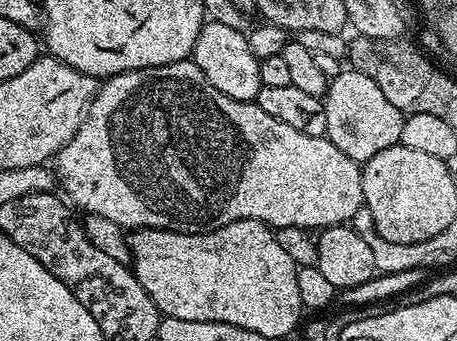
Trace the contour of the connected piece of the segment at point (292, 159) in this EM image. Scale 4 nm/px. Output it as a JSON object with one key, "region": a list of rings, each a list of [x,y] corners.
{"region":[[[191,59],[148,69],[125,71],[118,73],[116,77],[106,78],[96,88],[95,98],[91,100],[87,115],[73,139],[69,139],[69,143],[55,154],[53,172],[61,189],[63,185],[62,192],[69,198],[72,206],[80,205],[84,214],[92,213],[110,219],[125,231],[168,229],[174,233],[208,233],[234,221],[259,221],[275,231],[287,228],[322,231],[331,225],[348,224],[355,214],[364,208],[363,170],[360,162],[349,159],[345,151],[337,151],[337,147],[326,137],[304,135],[294,127],[289,127],[289,123],[273,119],[273,115],[261,111],[261,107],[254,101],[238,101],[229,99],[229,95],[221,95],[221,91],[217,91],[217,87],[213,87],[213,83],[209,83],[209,79],[201,75],[201,67],[197,67]]]}

